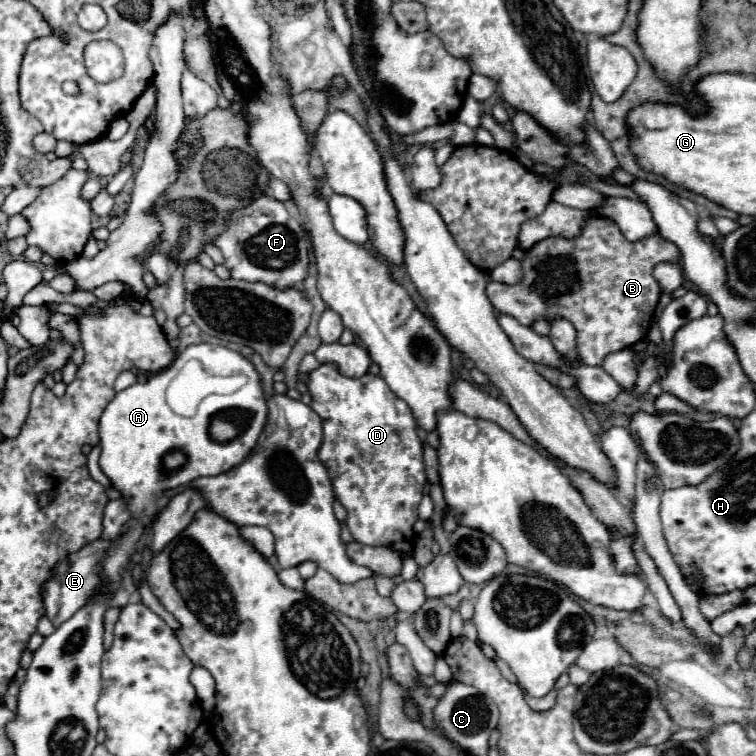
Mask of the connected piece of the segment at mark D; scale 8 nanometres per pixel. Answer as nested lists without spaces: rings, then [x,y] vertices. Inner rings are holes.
[[[322,364],[310,372],[308,388],[312,396],[310,406],[322,418],[326,432],[318,456],[328,466],[336,496],[348,512],[346,524],[354,540],[368,546],[392,548],[404,558],[412,556],[416,542],[412,526],[418,520],[418,504],[426,486],[426,470],[422,460],[422,442],[416,434],[410,406],[388,388],[382,376],[364,374],[360,378],[346,378],[334,364]]]

